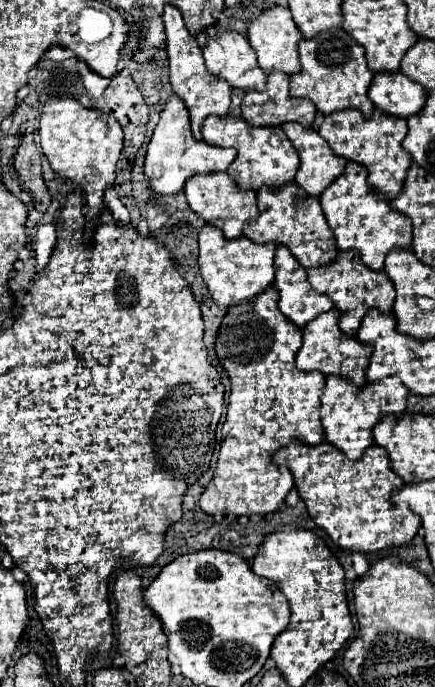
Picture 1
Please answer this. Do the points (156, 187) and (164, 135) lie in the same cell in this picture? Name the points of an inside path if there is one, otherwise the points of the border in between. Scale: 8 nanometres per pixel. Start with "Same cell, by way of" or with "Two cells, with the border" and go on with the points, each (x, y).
Same cell, by way of (165, 181)

